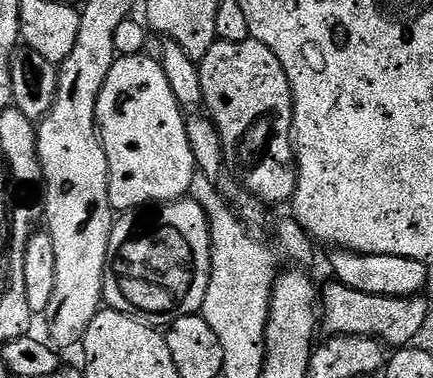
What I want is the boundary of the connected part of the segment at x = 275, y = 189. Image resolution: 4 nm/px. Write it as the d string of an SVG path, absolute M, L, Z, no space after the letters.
M250 37L238 43L213 43L209 52L199 60L199 66L205 94L203 103L206 108L209 106L208 114L219 129L225 162L232 174L234 171L238 181L245 183L244 190L262 204L288 204L297 188L297 153L293 133L293 89L279 57L275 57L267 45Z

